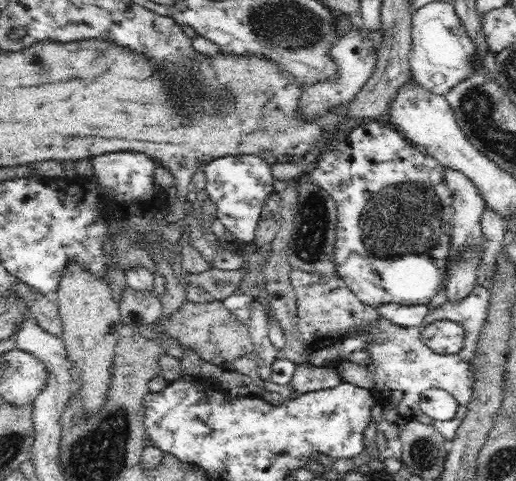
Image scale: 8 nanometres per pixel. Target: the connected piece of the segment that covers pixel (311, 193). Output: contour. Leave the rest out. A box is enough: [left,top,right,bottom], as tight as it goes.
[287,174,337,275]

